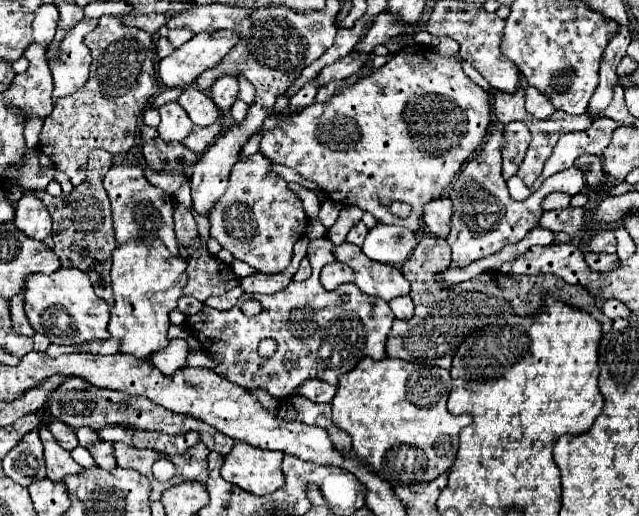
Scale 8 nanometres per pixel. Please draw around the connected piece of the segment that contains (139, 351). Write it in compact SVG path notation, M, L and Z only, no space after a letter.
M130 240L130 244L116 246L112 254L114 306L110 308L108 332L110 336L120 338L120 352L148 360L152 352L168 346L168 314L176 308L186 280L186 260L182 256L170 256L160 240L150 240L150 244Z

